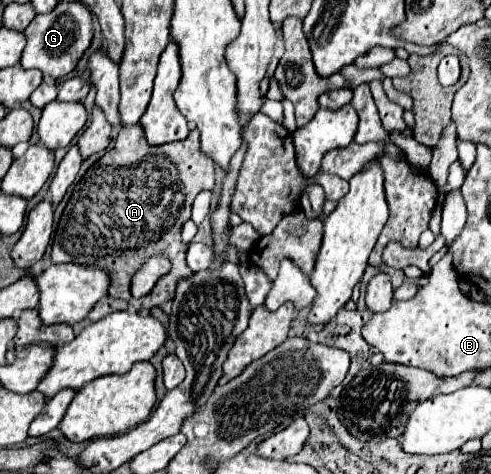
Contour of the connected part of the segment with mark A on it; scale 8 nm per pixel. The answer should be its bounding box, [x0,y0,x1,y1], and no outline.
[52,123,214,309]

